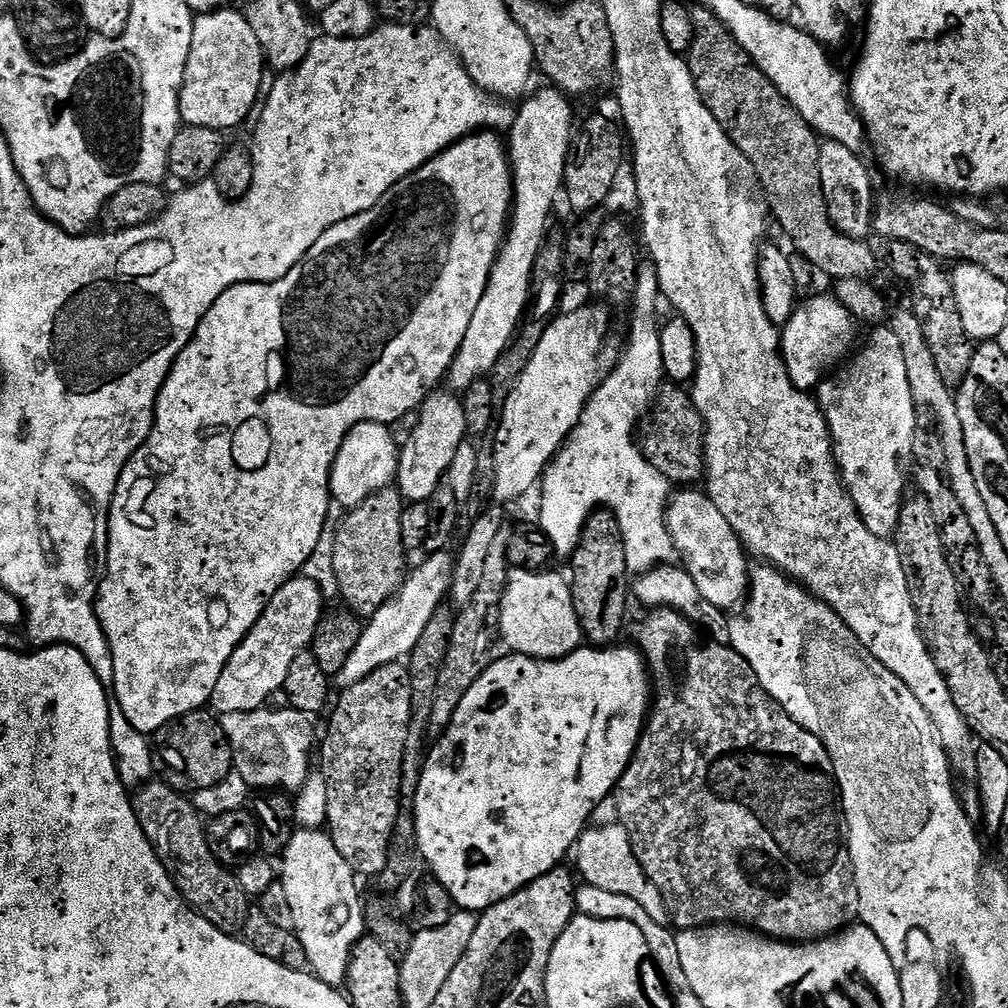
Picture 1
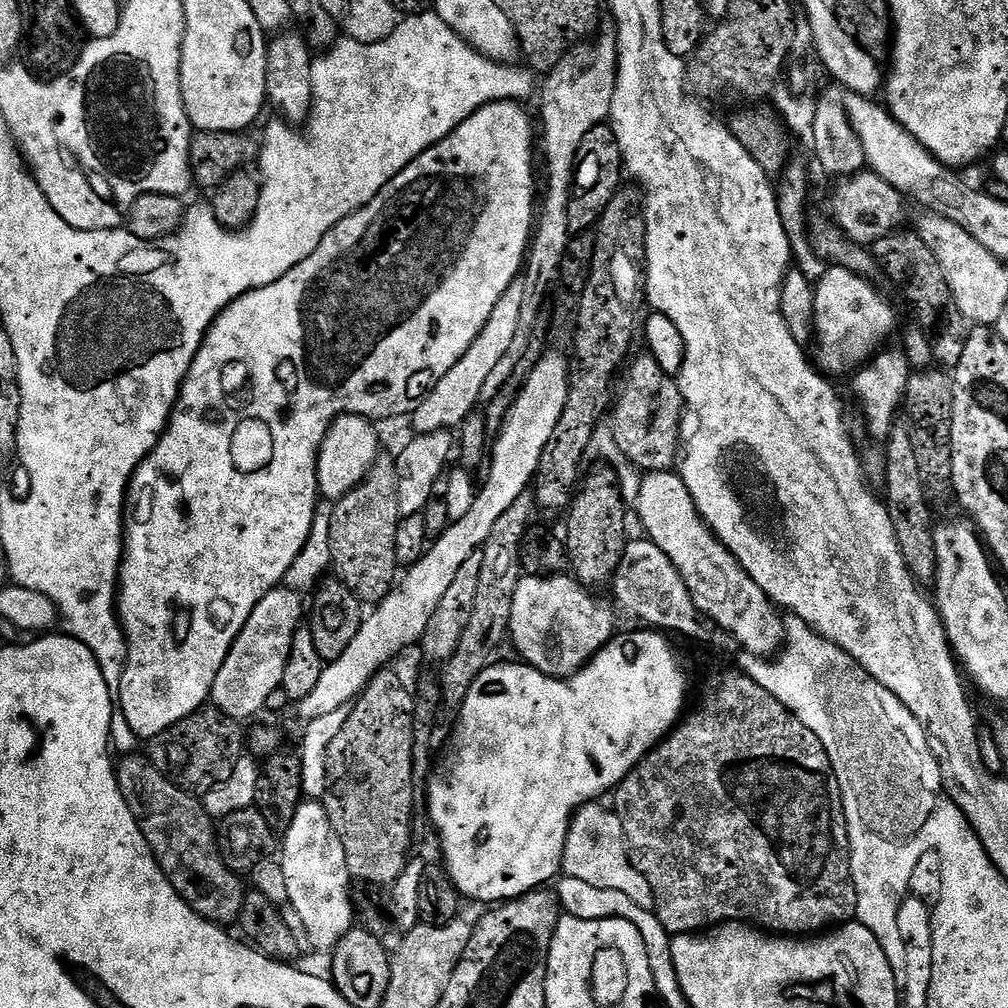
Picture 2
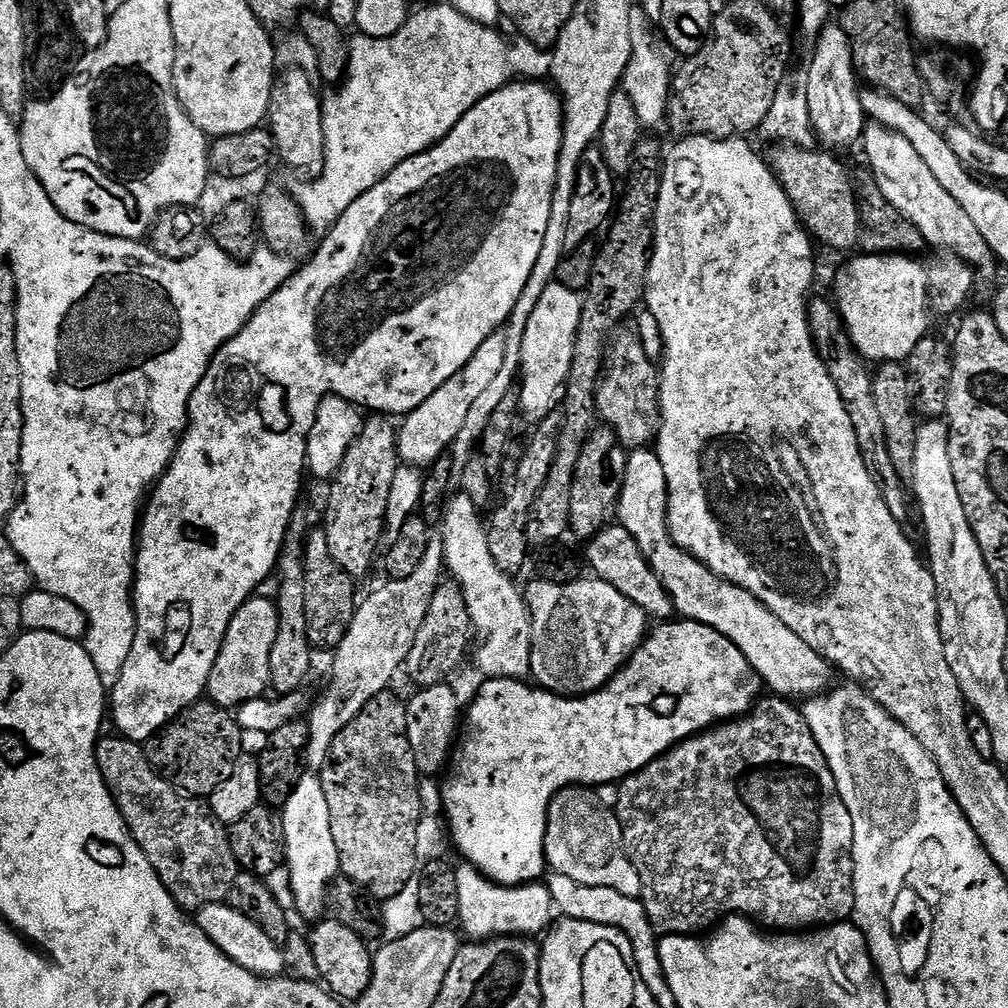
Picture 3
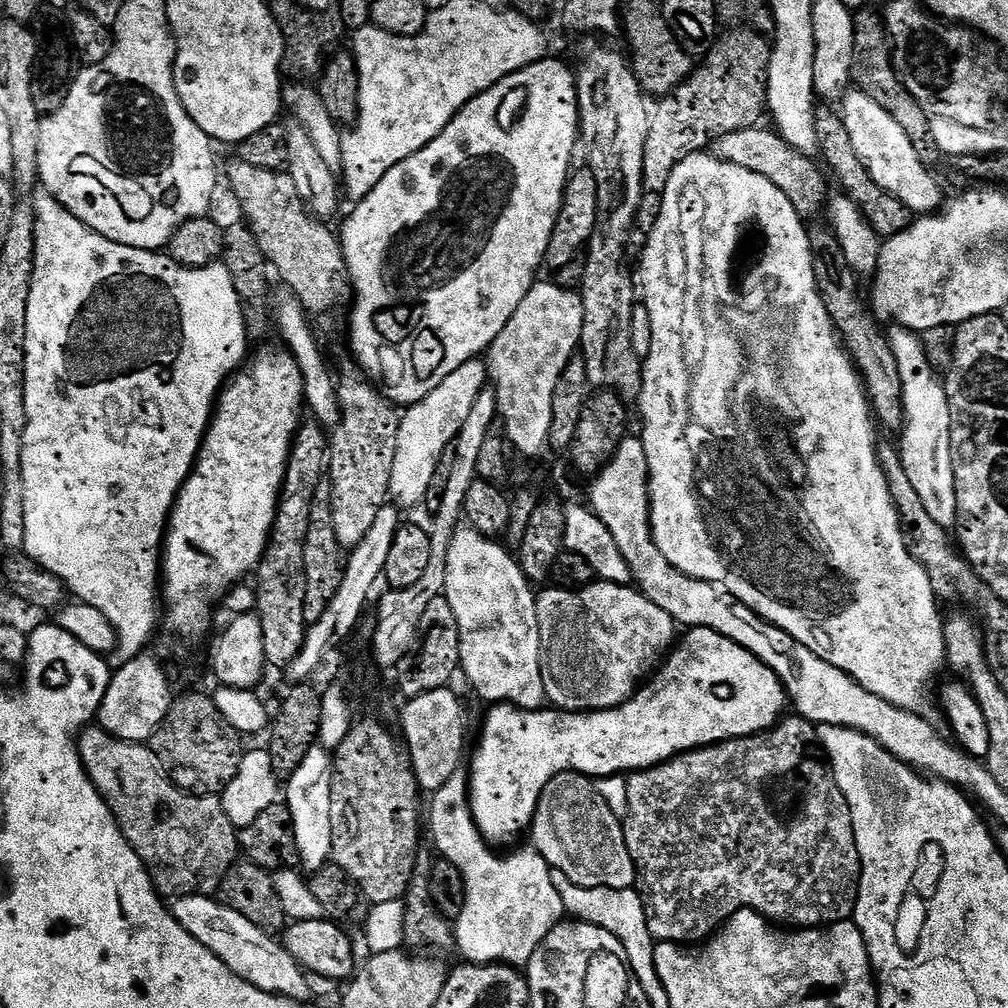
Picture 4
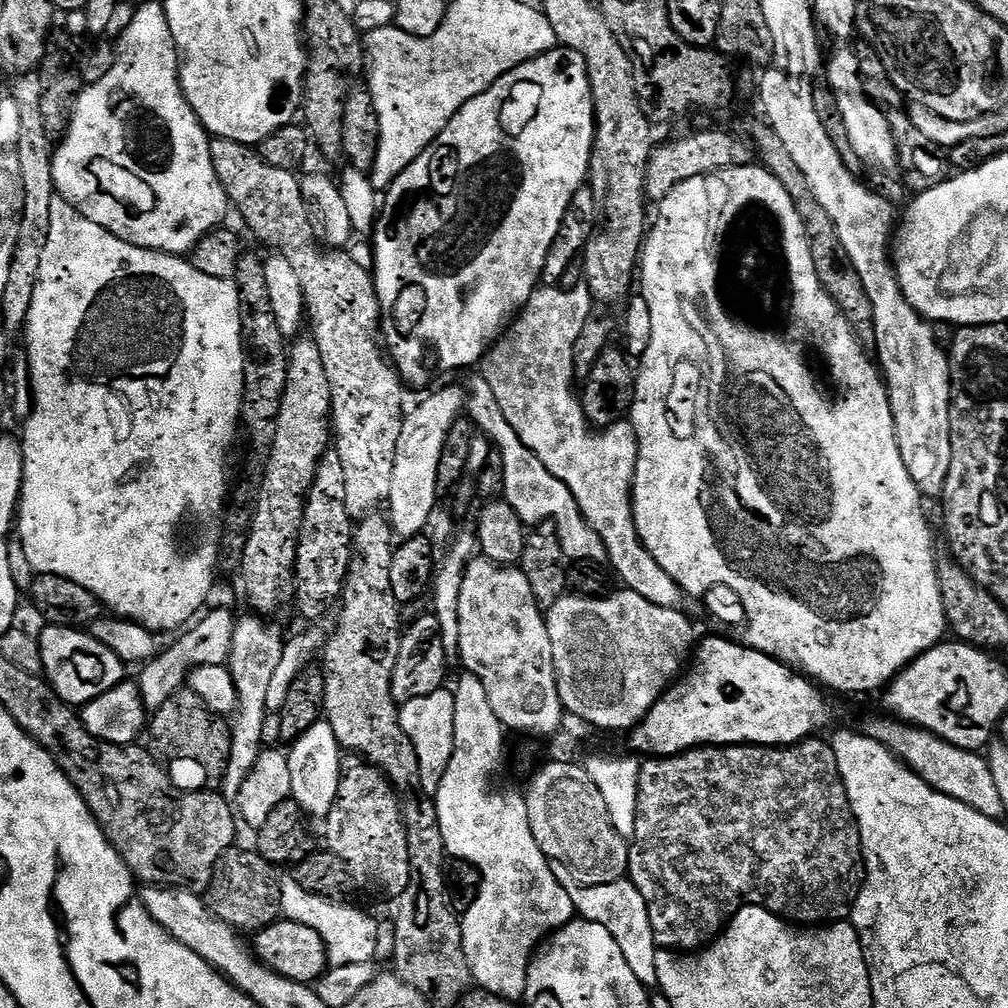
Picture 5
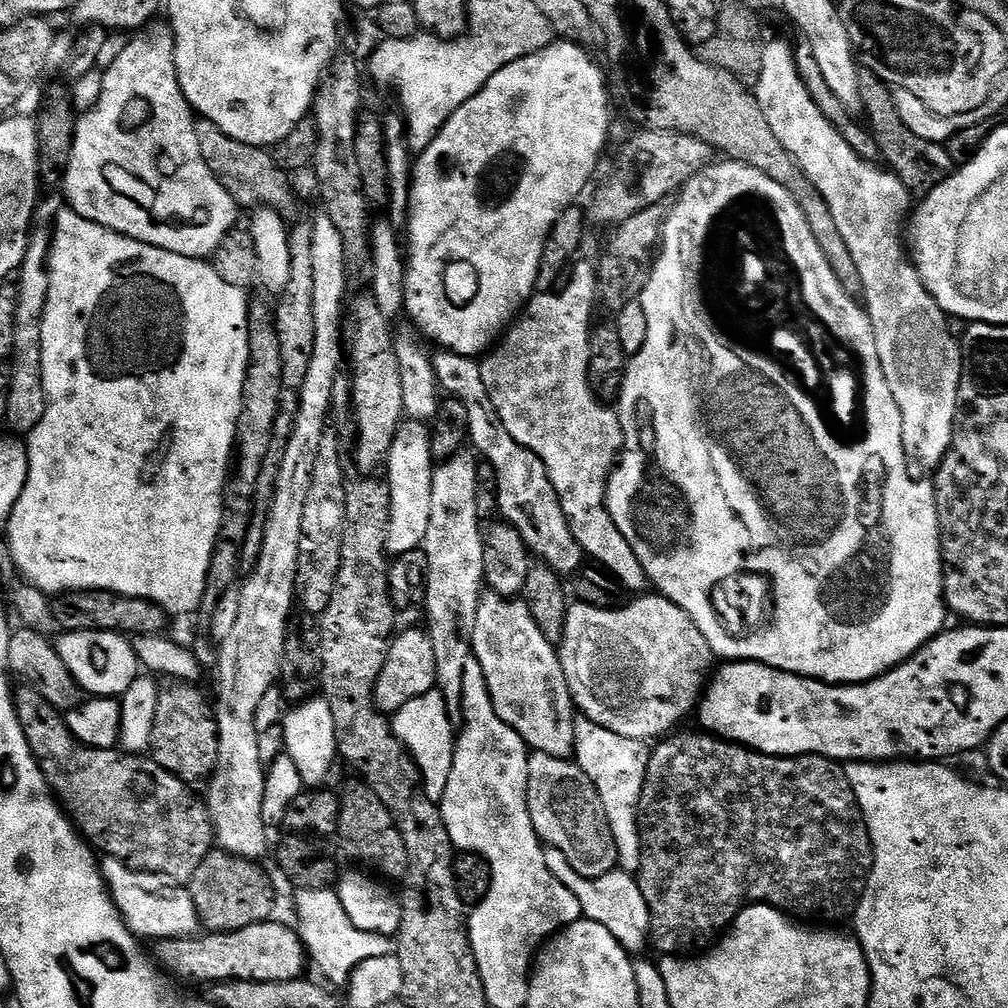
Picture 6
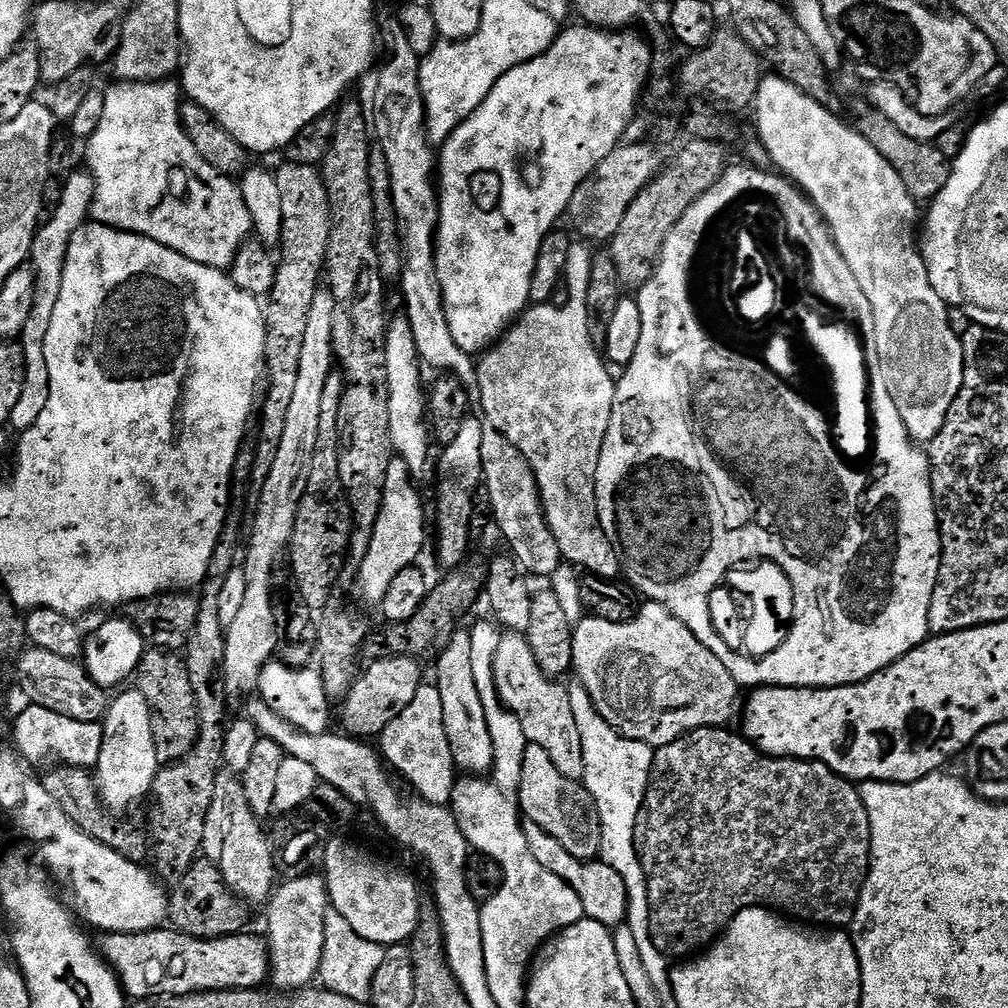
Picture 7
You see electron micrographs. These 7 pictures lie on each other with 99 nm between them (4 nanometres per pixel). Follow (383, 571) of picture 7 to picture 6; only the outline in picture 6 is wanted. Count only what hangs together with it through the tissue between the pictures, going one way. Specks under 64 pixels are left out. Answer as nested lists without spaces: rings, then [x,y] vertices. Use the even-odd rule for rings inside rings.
[[[424,422],[401,423],[386,461],[386,473],[388,472],[386,483],[390,490],[390,518],[392,519],[388,523],[388,550],[393,557],[398,557],[403,552],[417,551],[424,543],[426,526],[430,526],[430,490],[432,489],[433,471],[434,461],[429,425]]]

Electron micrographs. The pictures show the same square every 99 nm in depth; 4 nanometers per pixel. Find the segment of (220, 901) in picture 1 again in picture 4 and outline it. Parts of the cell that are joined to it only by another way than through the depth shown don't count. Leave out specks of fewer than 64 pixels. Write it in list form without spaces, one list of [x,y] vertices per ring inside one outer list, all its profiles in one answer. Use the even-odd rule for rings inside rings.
[[[105,728],[83,729],[78,747],[90,782],[114,814],[126,842],[142,858],[161,897],[215,897],[242,852],[238,830],[226,818],[219,795],[198,796],[177,788],[147,743],[120,740]]]

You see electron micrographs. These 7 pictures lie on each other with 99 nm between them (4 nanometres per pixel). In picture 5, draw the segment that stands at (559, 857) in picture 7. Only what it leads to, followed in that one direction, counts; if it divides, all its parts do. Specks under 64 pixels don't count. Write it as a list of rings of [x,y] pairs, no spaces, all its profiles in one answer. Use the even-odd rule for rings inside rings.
[[[551,862],[551,866],[554,870],[554,878],[558,878],[558,886],[562,886],[566,894],[570,894],[570,902],[574,902],[577,913],[592,924],[606,926],[606,930],[614,934],[614,942],[618,942],[618,947],[622,950],[630,970],[634,970],[634,978],[638,978],[638,982],[642,982],[645,988],[655,989],[657,983],[654,958],[658,951],[656,939],[654,930],[650,926],[646,898],[642,898],[642,894],[633,886],[631,879],[625,878],[602,886],[582,888],[578,882],[574,882],[574,878],[570,878],[562,862]]]

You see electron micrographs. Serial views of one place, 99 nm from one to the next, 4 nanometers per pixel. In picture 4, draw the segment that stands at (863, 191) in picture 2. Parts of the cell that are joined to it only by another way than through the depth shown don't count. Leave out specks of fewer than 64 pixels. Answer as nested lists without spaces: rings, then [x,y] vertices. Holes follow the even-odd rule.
[[[764,127],[734,130],[734,134],[726,134],[722,138],[711,141],[711,155],[736,166],[742,166],[754,174],[762,174],[762,178],[774,182],[774,186],[778,186],[778,190],[782,190],[782,194],[790,198],[794,210],[801,218],[808,218],[812,208],[818,207],[824,200],[825,173],[823,171],[820,173],[816,169],[816,164],[812,161],[813,157],[809,153],[798,151],[794,146],[786,143],[779,132],[771,127],[768,127],[769,129]]]

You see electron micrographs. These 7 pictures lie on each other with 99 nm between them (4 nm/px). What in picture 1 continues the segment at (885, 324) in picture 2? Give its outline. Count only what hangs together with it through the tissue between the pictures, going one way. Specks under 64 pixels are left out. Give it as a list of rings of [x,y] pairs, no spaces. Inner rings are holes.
[[[809,295],[797,303],[780,334],[780,351],[790,374],[790,382],[806,393],[811,393],[829,375],[830,370],[835,369],[853,351],[852,343],[856,340],[858,324],[857,317],[835,295],[816,295]]]

